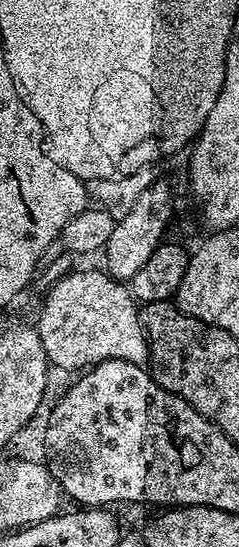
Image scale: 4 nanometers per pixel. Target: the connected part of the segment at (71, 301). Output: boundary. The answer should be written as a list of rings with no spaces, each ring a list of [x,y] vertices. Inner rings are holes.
[[[69,272],[61,276],[49,288],[35,327],[41,339],[44,359],[54,369],[77,368],[85,370],[105,360],[122,360],[132,364],[148,365],[149,340],[145,337],[145,327],[141,325],[138,301],[134,300],[128,287],[122,281],[114,280],[108,272]]]

